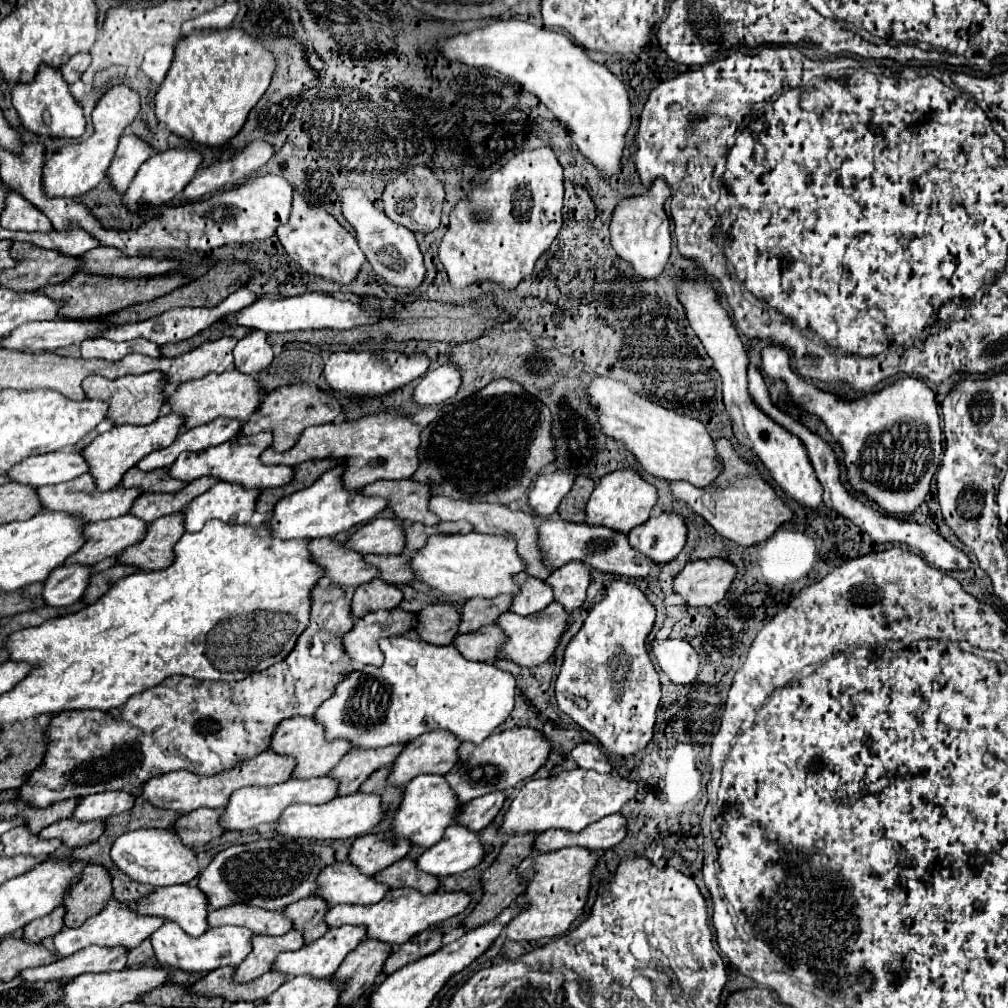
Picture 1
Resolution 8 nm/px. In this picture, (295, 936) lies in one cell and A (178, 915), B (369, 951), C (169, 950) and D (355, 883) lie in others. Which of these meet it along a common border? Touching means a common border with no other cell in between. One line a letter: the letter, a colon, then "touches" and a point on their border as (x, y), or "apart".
A: apart
B: apart
C: touches (249, 953)
D: apart

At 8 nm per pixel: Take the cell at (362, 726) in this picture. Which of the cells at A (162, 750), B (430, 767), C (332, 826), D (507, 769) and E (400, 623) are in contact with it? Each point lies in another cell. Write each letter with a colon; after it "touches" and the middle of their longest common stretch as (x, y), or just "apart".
A: touches (334, 690)
B: touches (435, 729)
C: apart
D: touches (477, 743)
E: touches (382, 651)

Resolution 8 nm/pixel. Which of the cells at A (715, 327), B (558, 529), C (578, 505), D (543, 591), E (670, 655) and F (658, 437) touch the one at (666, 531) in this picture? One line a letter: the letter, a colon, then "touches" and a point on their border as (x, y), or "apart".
A: apart
B: touches (640, 551)
C: apart
D: apart
E: apart
F: apart

